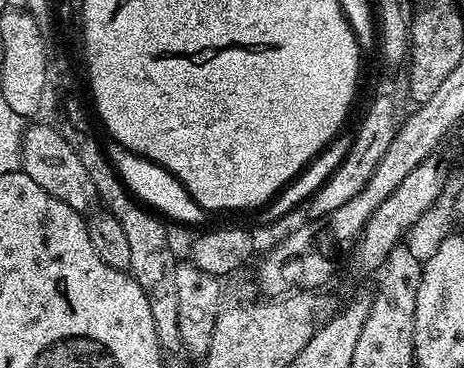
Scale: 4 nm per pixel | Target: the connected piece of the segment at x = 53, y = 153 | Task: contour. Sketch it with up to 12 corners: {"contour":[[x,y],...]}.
{"contour":[[55,126],[25,130],[22,170],[70,209],[97,206],[94,181]]}

